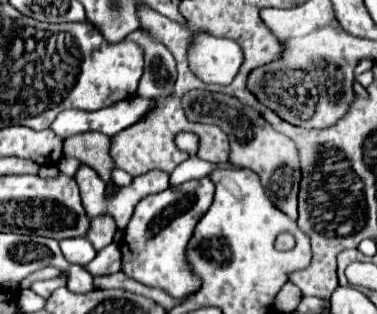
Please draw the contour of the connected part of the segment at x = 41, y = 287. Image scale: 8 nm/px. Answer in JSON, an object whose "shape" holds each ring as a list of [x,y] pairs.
{"shape":[[[62,272],[62,274],[60,274],[60,276],[56,276],[56,278],[42,280],[42,282],[34,282],[34,284],[32,284],[32,290],[34,290],[36,294],[40,294],[42,298],[48,298],[56,288],[60,288],[60,286],[64,286],[64,284],[66,284],[66,278],[68,278],[68,274],[66,274],[66,272]]]}

